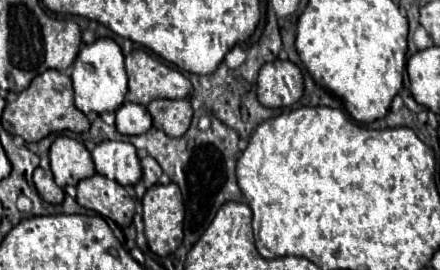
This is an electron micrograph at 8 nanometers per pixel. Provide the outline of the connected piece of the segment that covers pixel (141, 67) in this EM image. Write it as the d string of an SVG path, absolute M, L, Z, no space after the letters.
M133 50L125 56L128 76L127 100L147 106L151 100L181 100L191 94L191 82L173 66L153 58L145 50Z

